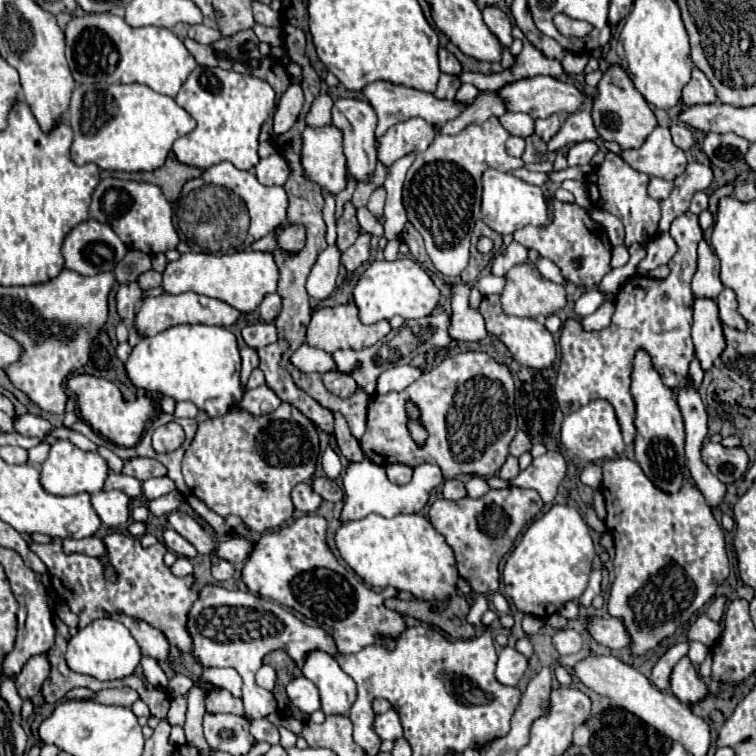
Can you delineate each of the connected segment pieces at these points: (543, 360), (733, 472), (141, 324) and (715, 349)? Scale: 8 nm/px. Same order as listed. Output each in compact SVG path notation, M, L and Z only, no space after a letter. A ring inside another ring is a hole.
M488 295L484 297L482 305L480 305L480 315L484 317L486 323L486 331L490 335L496 335L512 353L512 357L520 363L524 363L524 367L532 367L532 369L540 369L540 367L550 367L554 357L556 357L556 345L554 345L554 337L552 333L544 327L544 323L540 319L532 319L532 317L510 317L504 313L502 303L500 303L500 295Z
M712 441L702 445L702 461L724 485L732 485L738 477L744 477L750 467L750 457L742 447L728 449Z
M162 293L156 297L146 297L136 313L136 329L142 337L150 337L156 335L168 327L180 325L180 323L202 323L202 325L220 325L220 327L230 327L236 323L236 319L240 317L240 311L234 309L232 305L220 301L220 299L212 299L206 295L198 295L198 293L180 293L180 295L172 295L172 293Z
M696 297L694 299L694 325L692 325L692 341L696 347L696 357L704 371L714 367L714 361L720 357L724 349L722 323L718 317L718 305L714 299Z

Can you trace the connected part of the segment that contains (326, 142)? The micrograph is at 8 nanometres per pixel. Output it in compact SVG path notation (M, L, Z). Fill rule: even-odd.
M306 127L302 133L302 173L308 181L322 189L322 195L338 195L346 187L346 157L342 153L342 139L336 127Z

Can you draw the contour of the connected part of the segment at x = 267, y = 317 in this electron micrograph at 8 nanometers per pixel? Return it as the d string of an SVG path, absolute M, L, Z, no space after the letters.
M278 293L266 295L264 301L262 301L260 307L258 307L258 313L260 313L260 317L262 317L264 321L272 323L272 321L278 317L278 313L280 313L280 295L278 295Z

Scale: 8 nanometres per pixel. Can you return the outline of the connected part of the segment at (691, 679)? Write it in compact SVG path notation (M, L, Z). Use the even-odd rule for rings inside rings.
M688 657L680 659L680 663L674 667L672 679L670 679L670 689L684 705L690 705L690 707L698 705L702 699L708 697L708 685L696 673L696 669Z

